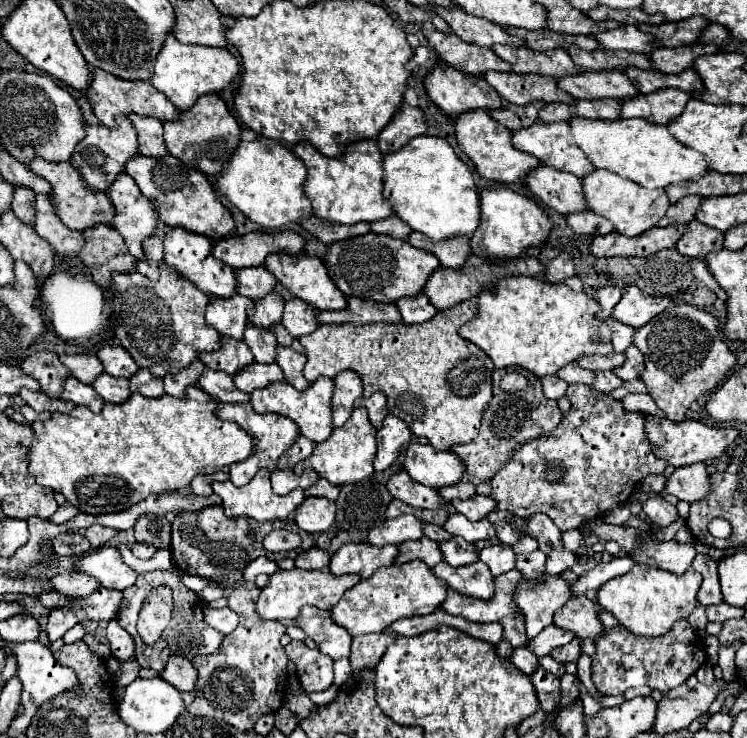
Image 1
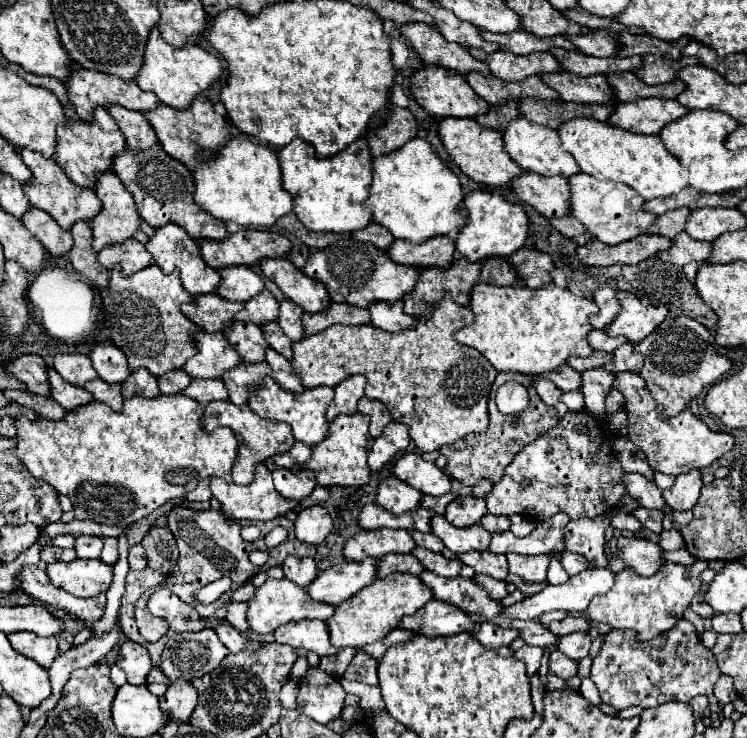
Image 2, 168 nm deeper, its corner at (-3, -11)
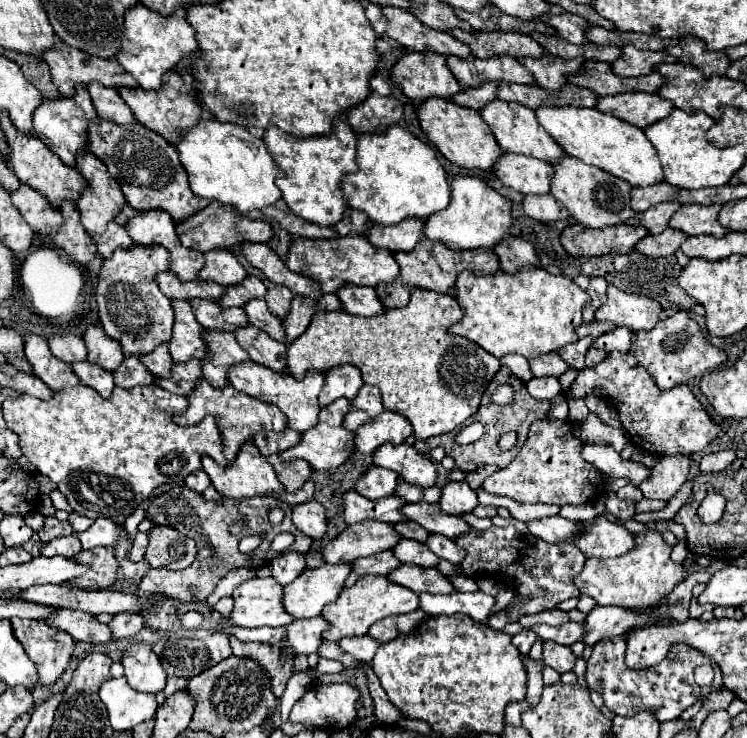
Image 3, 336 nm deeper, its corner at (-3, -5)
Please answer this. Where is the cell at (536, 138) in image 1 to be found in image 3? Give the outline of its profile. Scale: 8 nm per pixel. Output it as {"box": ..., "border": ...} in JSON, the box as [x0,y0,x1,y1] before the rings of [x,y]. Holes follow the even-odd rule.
{"box":[481,101,565,165],"border":[[[493,101],[491,105],[485,105],[481,111],[481,117],[485,119],[485,123],[491,127],[493,135],[497,137],[497,143],[507,149],[509,153],[517,153],[517,155],[527,155],[527,157],[535,157],[541,161],[547,161],[551,165],[559,163],[559,157],[565,157],[563,149],[555,143],[555,139],[539,125],[535,111],[531,111],[525,105],[519,103],[507,103],[507,101]]]}

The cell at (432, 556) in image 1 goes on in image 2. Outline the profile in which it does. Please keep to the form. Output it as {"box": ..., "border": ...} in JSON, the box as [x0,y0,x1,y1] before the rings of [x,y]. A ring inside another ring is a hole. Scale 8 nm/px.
{"box":[377,555,425,577],"border":[[[387,555],[383,559],[377,561],[377,577],[385,577],[389,573],[411,573],[411,575],[419,575],[423,573],[425,567],[411,555]]]}

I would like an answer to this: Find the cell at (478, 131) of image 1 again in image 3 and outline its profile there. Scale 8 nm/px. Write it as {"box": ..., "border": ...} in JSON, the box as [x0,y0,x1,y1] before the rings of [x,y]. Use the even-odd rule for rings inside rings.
{"box":[417,97,505,171],"border":[[[433,97],[427,99],[417,109],[417,115],[419,115],[421,129],[435,143],[441,155],[459,167],[489,171],[501,159],[501,155],[505,155],[505,149],[499,147],[489,125],[483,121],[483,117],[477,111],[459,107],[453,101],[439,101],[439,97]]]}

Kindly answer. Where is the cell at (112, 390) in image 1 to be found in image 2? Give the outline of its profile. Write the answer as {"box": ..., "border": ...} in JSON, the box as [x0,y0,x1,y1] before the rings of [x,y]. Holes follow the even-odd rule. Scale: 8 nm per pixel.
{"box":[83,379,123,411],"border":[[[91,379],[83,385],[95,401],[101,401],[109,405],[113,411],[121,411],[123,397],[121,397],[121,385],[119,383],[105,383],[103,379]]]}

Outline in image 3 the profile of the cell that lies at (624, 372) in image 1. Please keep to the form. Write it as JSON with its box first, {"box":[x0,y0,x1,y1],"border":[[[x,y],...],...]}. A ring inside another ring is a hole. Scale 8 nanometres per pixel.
{"box":[595,329,633,353],"border":[[[613,329],[611,333],[603,335],[603,337],[597,337],[595,339],[595,345],[597,349],[603,349],[605,353],[611,353],[611,351],[621,351],[621,353],[631,353],[631,343],[633,343],[633,333],[631,329]]]}

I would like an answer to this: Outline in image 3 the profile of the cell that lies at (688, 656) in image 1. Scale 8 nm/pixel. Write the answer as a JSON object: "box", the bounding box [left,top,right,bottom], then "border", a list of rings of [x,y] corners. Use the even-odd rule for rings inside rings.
{"box":[585,633,723,721],"border":[[[629,633],[611,637],[607,641],[599,641],[593,647],[593,655],[587,659],[585,679],[591,689],[601,693],[605,707],[611,709],[613,713],[631,715],[631,713],[639,713],[639,711],[653,711],[659,717],[659,721],[671,721],[671,719],[677,719],[687,707],[691,707],[699,695],[709,695],[711,691],[717,691],[723,687],[721,669],[709,657],[701,655],[699,649],[685,645],[685,643],[671,645],[667,657],[649,669],[639,669],[639,671],[629,669],[623,661],[627,635]],[[705,663],[713,665],[715,679],[709,687],[699,687],[693,681],[693,669],[697,665],[705,665]]]}

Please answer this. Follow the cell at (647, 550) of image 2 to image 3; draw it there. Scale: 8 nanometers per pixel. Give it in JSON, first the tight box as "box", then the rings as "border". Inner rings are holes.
{"box":[575,517,635,559],"border":[[[601,517],[599,521],[593,521],[591,529],[587,529],[575,545],[587,559],[609,559],[631,551],[635,547],[635,537],[625,527]]]}

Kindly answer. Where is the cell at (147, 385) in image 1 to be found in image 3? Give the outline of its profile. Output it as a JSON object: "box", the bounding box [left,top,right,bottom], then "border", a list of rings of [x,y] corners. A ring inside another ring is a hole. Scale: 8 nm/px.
{"box":[113,357,155,387],"border":[[[127,357],[123,365],[113,373],[117,387],[135,387],[135,385],[151,385],[155,377],[149,369],[139,361],[139,357]]]}

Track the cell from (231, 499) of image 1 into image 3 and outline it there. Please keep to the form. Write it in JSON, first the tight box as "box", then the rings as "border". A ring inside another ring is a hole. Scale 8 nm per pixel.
{"box":[203,443,283,501],"border":[[[245,443],[243,449],[239,451],[239,457],[235,459],[233,465],[221,467],[213,459],[203,457],[203,469],[209,475],[213,487],[227,499],[241,501],[241,499],[251,499],[251,497],[267,497],[271,493],[283,493],[283,483],[275,477],[275,469],[271,469],[271,463],[255,449],[253,443]],[[255,453],[255,455],[253,455]]]}

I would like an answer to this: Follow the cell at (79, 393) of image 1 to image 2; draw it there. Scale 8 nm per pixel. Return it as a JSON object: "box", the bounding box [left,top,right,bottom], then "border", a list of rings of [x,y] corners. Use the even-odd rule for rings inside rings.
{"box":[47,365,93,411],"border":[[[47,365],[47,375],[49,375],[49,385],[51,385],[51,397],[59,405],[63,405],[63,409],[71,411],[75,407],[81,407],[93,401],[91,393],[87,393],[83,387],[75,387],[67,383],[51,365]]]}

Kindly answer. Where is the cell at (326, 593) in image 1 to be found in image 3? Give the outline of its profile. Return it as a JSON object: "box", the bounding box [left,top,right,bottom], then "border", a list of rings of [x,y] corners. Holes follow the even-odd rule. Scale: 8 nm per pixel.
{"box":[231,577,295,627],"border":[[[255,577],[241,583],[233,593],[233,601],[231,621],[239,627],[281,627],[295,621],[283,607],[283,585],[273,577]]]}

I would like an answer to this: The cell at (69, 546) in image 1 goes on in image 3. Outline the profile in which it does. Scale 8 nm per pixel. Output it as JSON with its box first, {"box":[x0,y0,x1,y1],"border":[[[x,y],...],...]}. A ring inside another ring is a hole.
{"box":[39,517,73,543],"border":[[[47,517],[45,519],[45,527],[39,531],[39,539],[41,543],[49,543],[55,537],[63,537],[63,535],[71,535],[73,529],[67,521],[59,521],[57,517]]]}

